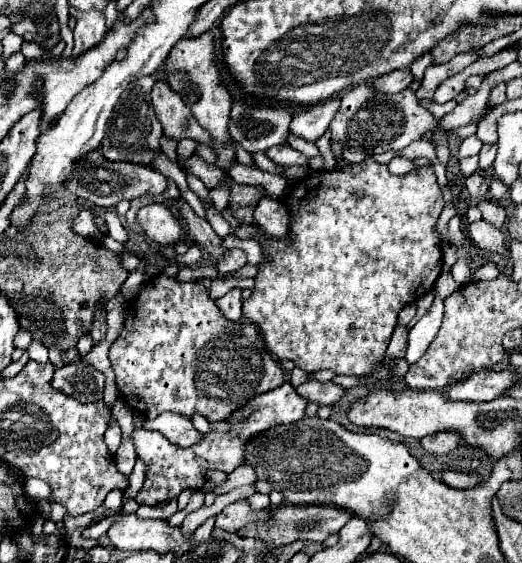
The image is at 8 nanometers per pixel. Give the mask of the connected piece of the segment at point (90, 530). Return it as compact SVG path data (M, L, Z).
M119 511L101 520L100 522L85 528L82 531L82 536L84 538L98 539L101 535L105 534L108 531L114 519L122 513L123 511Z

